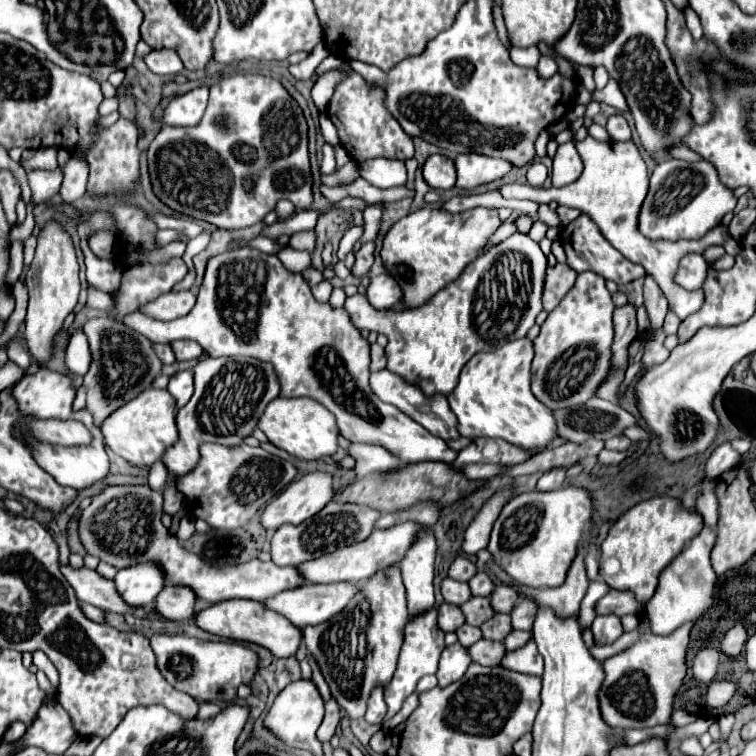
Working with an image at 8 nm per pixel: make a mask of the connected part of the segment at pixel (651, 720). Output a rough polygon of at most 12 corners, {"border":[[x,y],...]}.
{"border":[[694,622],[602,662],[612,728],[670,724]]}

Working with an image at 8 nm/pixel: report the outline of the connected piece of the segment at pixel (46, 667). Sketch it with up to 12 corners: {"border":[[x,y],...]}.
{"border":[[41,650],[34,652],[34,664],[48,674],[54,690],[58,688],[58,672]]}

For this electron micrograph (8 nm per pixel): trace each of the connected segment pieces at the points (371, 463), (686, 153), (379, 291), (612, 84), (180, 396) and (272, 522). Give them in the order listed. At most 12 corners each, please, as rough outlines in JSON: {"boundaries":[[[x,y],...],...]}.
{"boundaries":[[[352,444],[356,474],[406,466],[380,446]],[[682,142],[680,146],[672,146],[668,156],[682,160],[702,160]],[[390,274],[370,280],[366,298],[376,310],[400,302],[402,290]],[[608,80],[604,90],[592,98],[606,102],[620,112],[628,110],[626,98],[616,80]],[[192,370],[176,372],[168,392],[182,408],[194,390]],[[310,472],[260,516],[264,530],[300,524],[332,500],[332,474]]]}

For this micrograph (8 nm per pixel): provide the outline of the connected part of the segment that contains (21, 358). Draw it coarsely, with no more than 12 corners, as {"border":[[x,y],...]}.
{"border":[[22,330],[8,344],[8,358],[22,370],[30,364],[28,352],[22,348]]}

